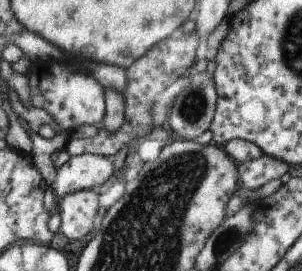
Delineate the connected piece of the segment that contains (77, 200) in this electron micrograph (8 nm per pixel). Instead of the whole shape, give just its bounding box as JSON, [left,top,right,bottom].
[59,190,102,239]

